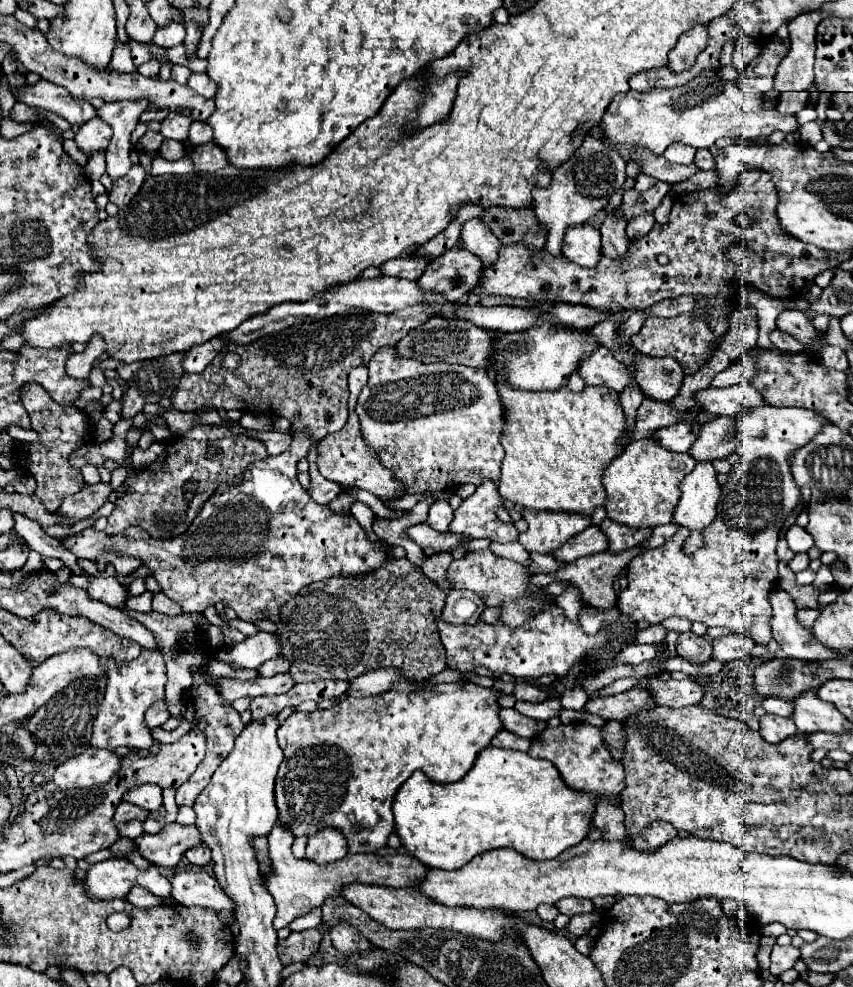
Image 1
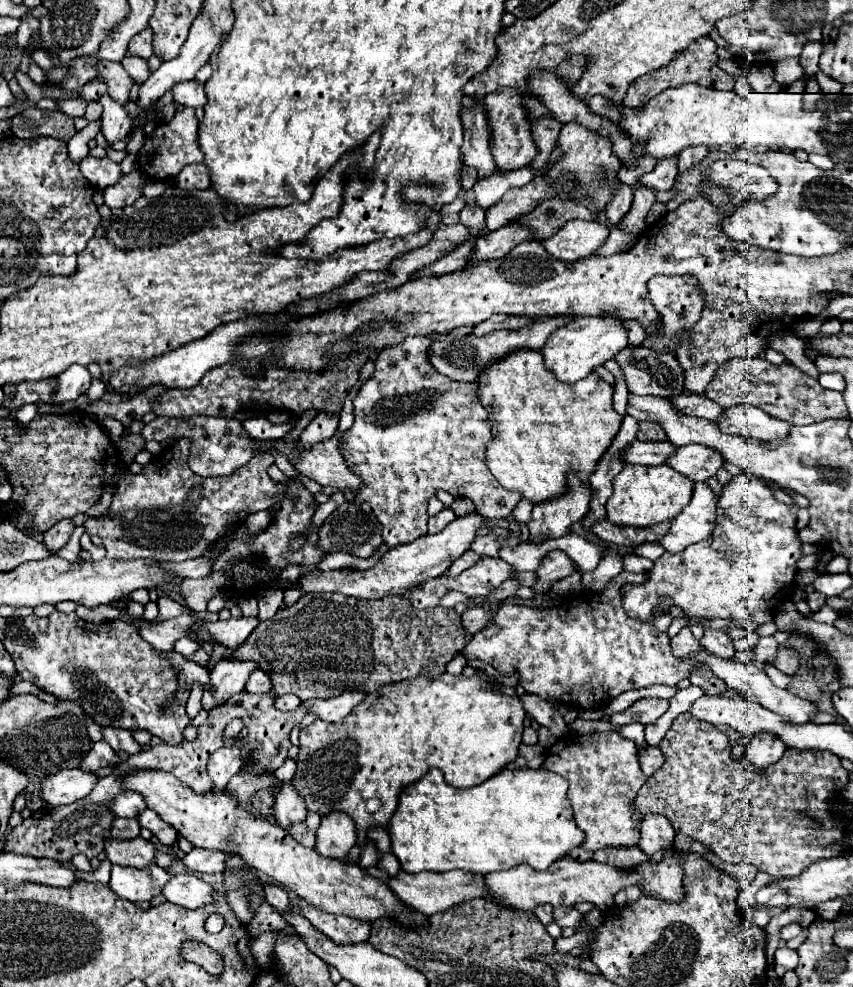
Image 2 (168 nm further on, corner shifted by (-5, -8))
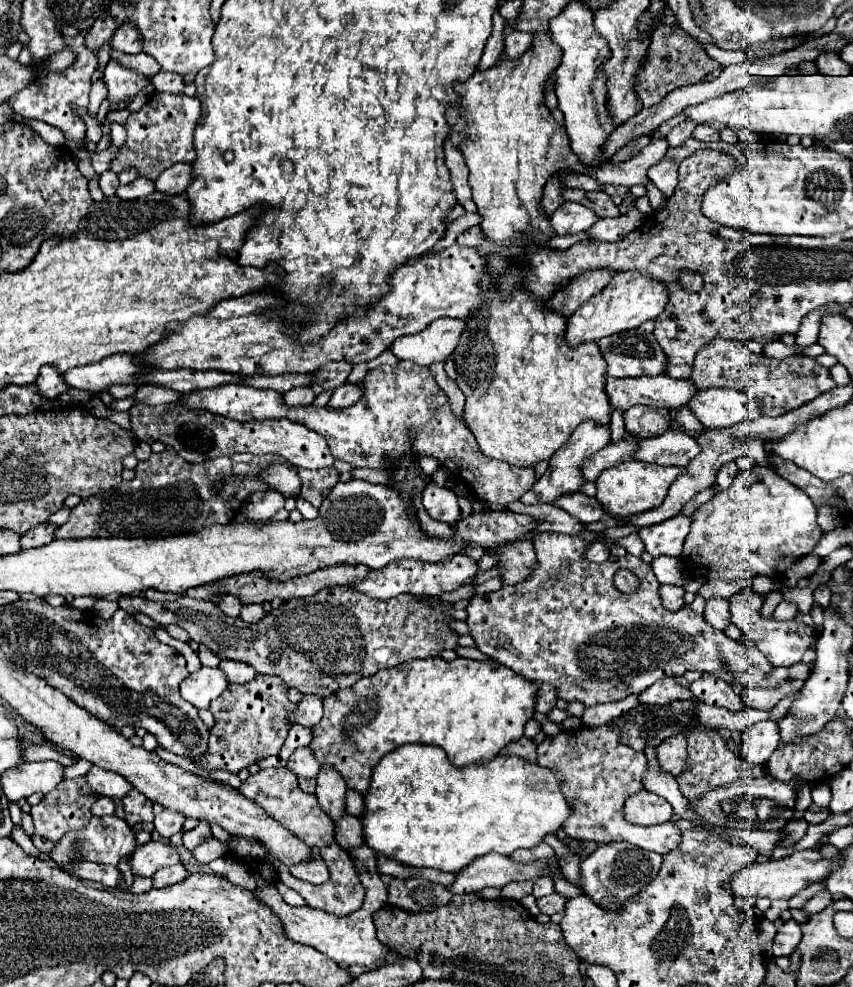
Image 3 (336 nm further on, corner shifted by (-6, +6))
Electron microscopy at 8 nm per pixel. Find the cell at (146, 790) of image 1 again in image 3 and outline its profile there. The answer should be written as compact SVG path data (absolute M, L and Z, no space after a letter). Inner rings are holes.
M93 766L87 772L87 778L89 778L89 784L93 786L93 790L99 796L109 796L109 798L123 800L133 790L133 786L123 776L119 776L115 772L109 772L109 770L101 770L97 766Z

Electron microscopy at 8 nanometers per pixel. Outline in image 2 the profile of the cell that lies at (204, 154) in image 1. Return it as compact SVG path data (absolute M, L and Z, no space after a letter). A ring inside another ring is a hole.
M192 164L176 176L174 186L180 190L204 190L210 186L210 172L204 168L204 164Z

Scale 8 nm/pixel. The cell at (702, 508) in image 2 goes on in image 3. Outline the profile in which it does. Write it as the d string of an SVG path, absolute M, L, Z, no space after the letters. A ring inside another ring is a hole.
M679 512L677 516L661 522L661 524L653 524L647 528L639 528L639 538L645 544L645 550L655 558L659 554L665 556L677 556L681 554L681 546L683 540L689 534L689 524L691 524L693 516L685 516L683 512Z

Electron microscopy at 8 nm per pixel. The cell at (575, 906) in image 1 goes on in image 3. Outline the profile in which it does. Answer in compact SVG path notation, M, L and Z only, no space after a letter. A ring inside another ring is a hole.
M555 892L555 894L549 894L549 896L545 896L545 898L539 898L537 904L539 904L539 908L541 908L543 914L549 914L549 916L551 916L551 914L555 914L555 912L563 912L563 910L565 910L567 898Z

